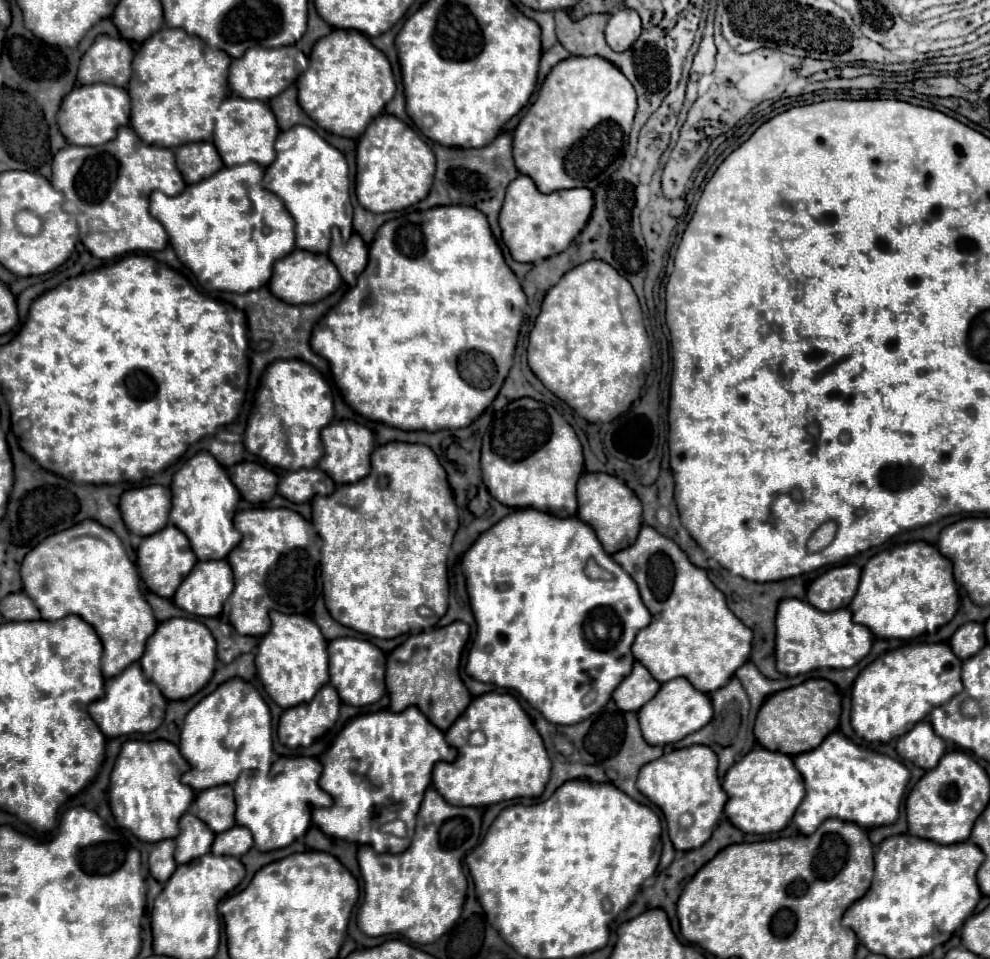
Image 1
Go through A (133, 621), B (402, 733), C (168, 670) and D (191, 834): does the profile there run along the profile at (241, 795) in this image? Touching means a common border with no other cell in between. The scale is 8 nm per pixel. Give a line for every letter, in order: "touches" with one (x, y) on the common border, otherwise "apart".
A: apart
B: touches (323, 790)
C: apart
D: apart

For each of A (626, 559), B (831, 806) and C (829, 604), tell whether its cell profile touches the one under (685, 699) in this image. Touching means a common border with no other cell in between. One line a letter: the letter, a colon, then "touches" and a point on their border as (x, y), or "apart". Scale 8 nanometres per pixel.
A: touches (689, 682)
B: apart
C: apart

